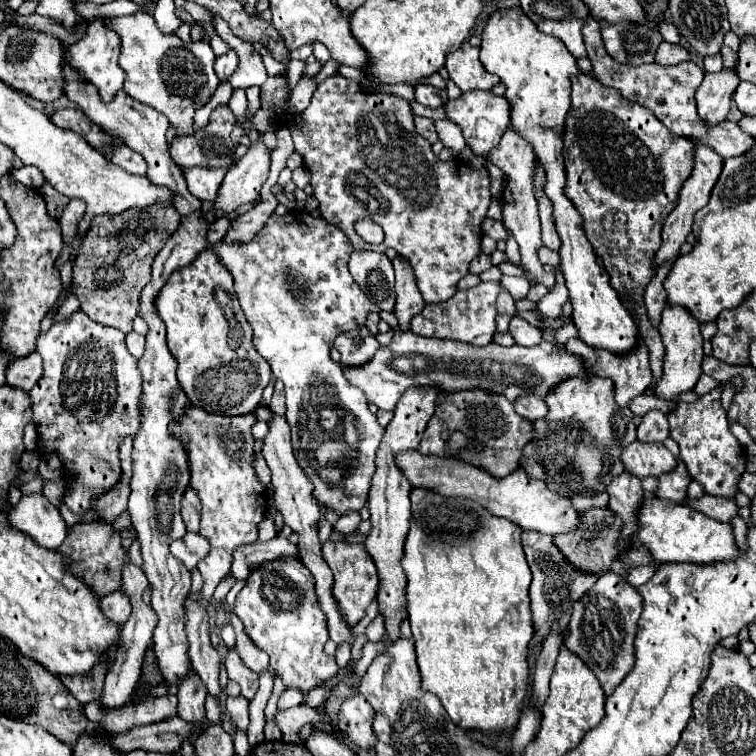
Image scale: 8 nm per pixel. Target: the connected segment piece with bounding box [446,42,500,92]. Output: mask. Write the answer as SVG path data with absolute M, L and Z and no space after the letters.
M464 42L460 50L450 54L446 58L446 70L450 72L452 82L462 90L462 92L472 92L472 90L492 90L500 78L492 76L486 72L478 58L478 48L470 46Z

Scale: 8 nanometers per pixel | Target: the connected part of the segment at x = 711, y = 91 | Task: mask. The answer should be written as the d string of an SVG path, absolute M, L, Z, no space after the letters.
M736 68L716 74L706 72L704 82L696 90L698 116L706 122L706 126L716 126L726 120L732 96L739 83Z

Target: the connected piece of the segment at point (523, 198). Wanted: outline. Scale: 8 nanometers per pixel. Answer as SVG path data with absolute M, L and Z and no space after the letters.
M512 126L504 132L500 144L488 154L488 162L496 164L504 176L506 176L506 188L502 192L504 196L504 208L502 208L502 224L504 228L514 236L518 242L520 254L522 254L522 264L526 266L526 278L530 284L538 282L548 286L550 290L554 288L554 274L548 274L544 266L538 260L538 248L544 246L541 238L541 224L538 218L538 202L534 198L534 188L532 188L532 170L534 170L534 150L528 140L524 140Z

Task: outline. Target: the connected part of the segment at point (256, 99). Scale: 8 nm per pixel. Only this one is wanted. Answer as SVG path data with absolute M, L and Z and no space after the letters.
M252 86L246 90L248 94L248 110L246 114L256 114L260 110L260 88L258 86Z

